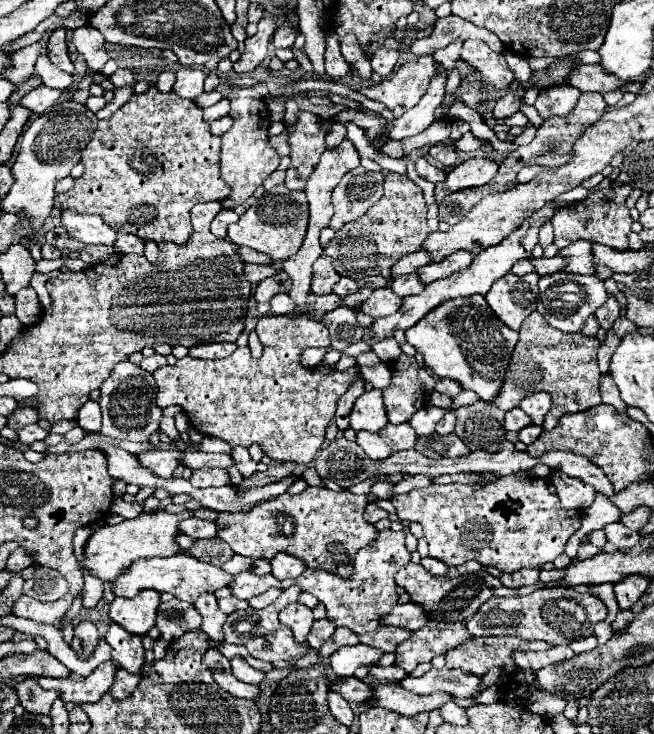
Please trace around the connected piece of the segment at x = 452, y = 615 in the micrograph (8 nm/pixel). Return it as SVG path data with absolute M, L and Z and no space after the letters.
M413 562L407 564L405 568L401 568L401 572L397 572L395 582L397 582L397 586L405 588L405 592L411 596L413 604L423 606L423 610L429 614L429 618L437 620L437 622L465 622L491 596L515 596L515 594L521 594L517 590L505 588L499 582L499 578L493 578L489 574L483 574L483 572L465 574L465 576L459 576L459 578L447 578L447 576L437 578L437 576L429 574L421 564L413 564Z

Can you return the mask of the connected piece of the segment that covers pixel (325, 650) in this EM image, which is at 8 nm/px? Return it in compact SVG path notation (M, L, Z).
M337 628L337 630L333 632L333 636L323 644L323 648L321 648L319 652L321 652L321 658L327 660L327 658L329 658L333 652L337 652L339 648L343 648L343 646L355 646L355 644L359 644L355 632L351 632L349 628Z

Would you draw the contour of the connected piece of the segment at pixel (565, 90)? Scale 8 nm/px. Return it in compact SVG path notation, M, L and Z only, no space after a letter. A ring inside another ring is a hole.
M561 86L561 88L547 88L537 96L535 108L543 120L551 116L567 116L579 100L581 92L573 86Z

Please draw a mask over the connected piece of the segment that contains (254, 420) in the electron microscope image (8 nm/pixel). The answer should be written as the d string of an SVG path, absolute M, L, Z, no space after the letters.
M301 314L291 316L263 316L259 318L261 324L261 344L263 344L263 356L259 360L251 358L249 346L237 348L231 356L221 360L195 360L191 356L185 356L177 360L175 366L163 366L157 372L153 372L153 378L157 380L157 406L179 406L191 426L205 434L205 436L217 436L235 446L249 448L251 444L259 444L263 454L269 456L275 462L299 462L309 464L315 460L321 444L325 442L325 430L335 418L337 400L345 394L345 390L357 382L357 368L349 370L335 370L331 364L317 364L313 368L307 368L301 364L301 354L305 348L311 346L329 346L329 330L323 322L309 320Z

